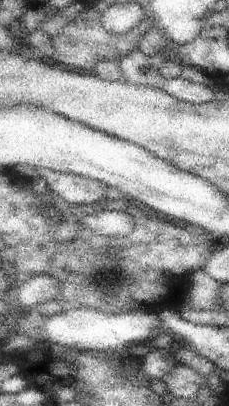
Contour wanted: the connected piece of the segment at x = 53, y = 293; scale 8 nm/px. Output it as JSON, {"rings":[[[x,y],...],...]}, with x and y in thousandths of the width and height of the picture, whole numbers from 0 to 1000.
{"rings":[[[214,677],[140,680],[109,695],[70,695],[70,702],[83,741],[109,761],[240,739],[262,722],[253,692],[236,692],[236,680]]]}

